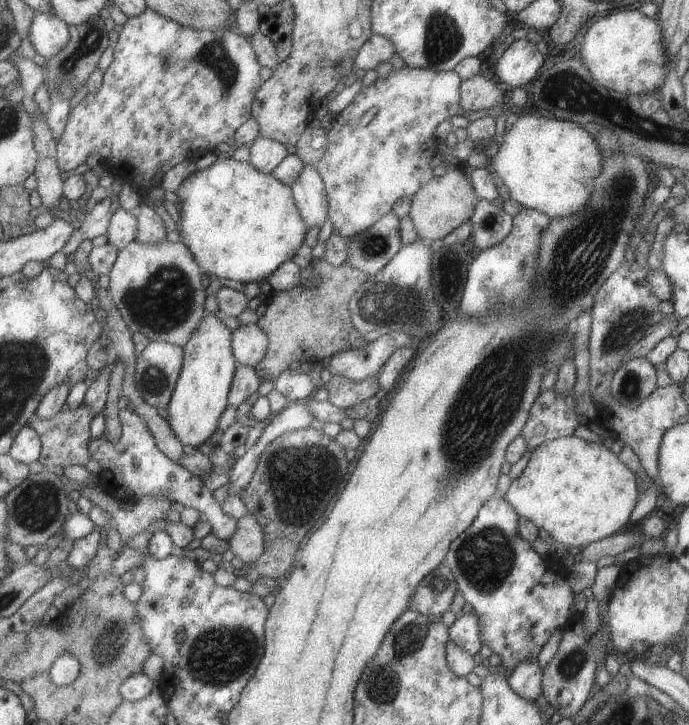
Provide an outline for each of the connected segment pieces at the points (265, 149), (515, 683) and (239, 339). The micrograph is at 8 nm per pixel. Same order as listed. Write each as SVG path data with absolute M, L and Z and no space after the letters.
M257 136L250 150L250 158L248 163L250 163L254 168L257 168L259 172L263 174L270 174L273 168L288 156L287 148L276 142L275 140L269 140L269 138L262 138Z
M529 656L522 662L517 662L517 666L506 675L509 687L521 698L534 702L541 694L542 669L537 658Z
M256 323L240 324L231 334L232 356L237 365L255 367L267 349L267 336Z

